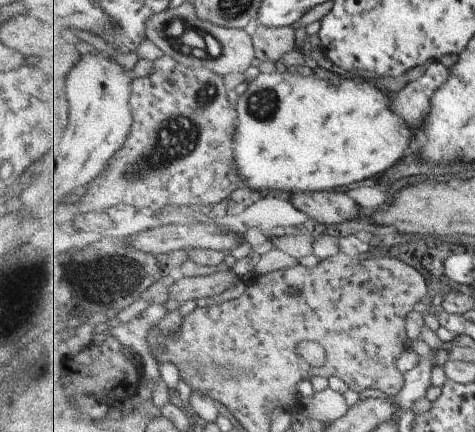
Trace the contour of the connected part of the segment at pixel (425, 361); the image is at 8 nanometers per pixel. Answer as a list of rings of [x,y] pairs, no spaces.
[[[421,356],[419,365],[407,372],[407,382],[397,400],[402,409],[411,409],[420,398],[426,396],[426,390],[432,386],[432,370],[435,360]]]

